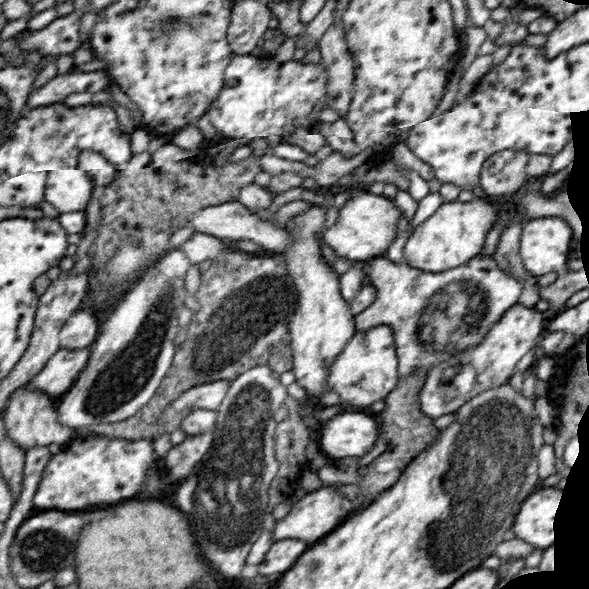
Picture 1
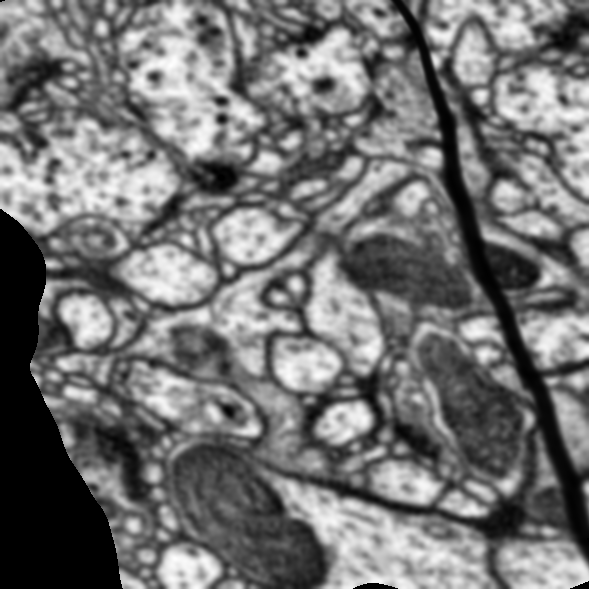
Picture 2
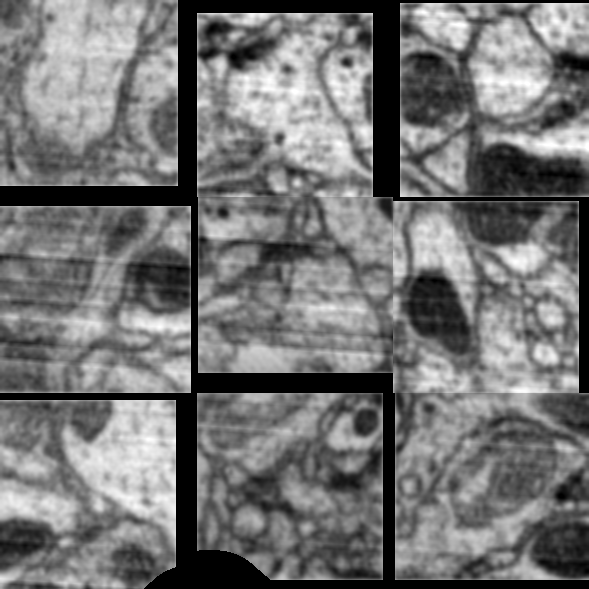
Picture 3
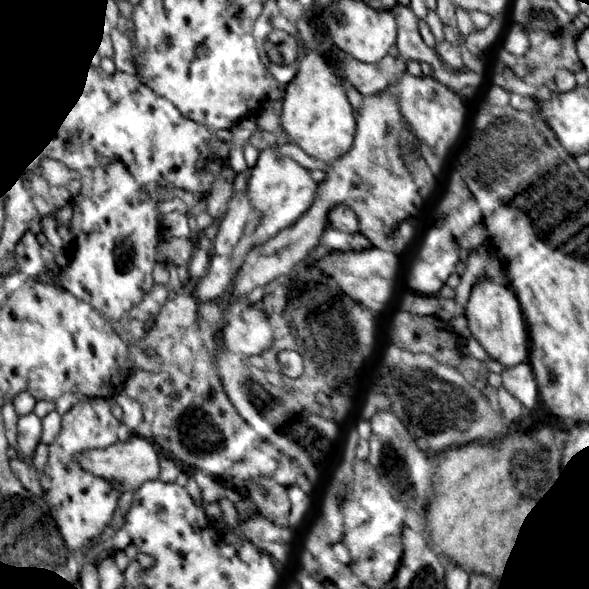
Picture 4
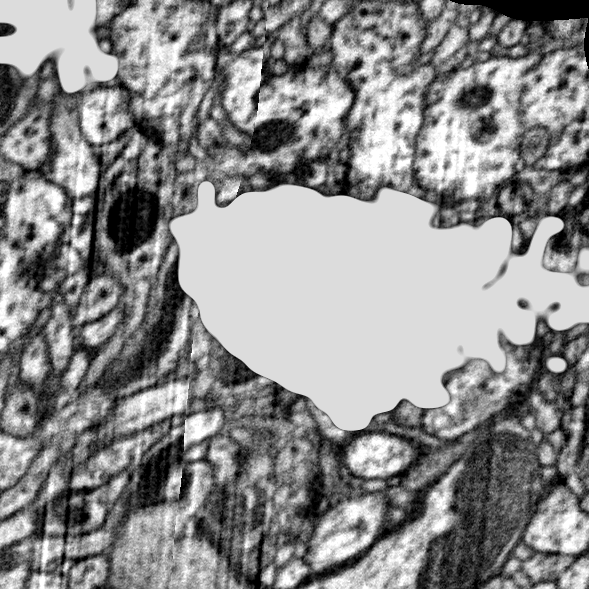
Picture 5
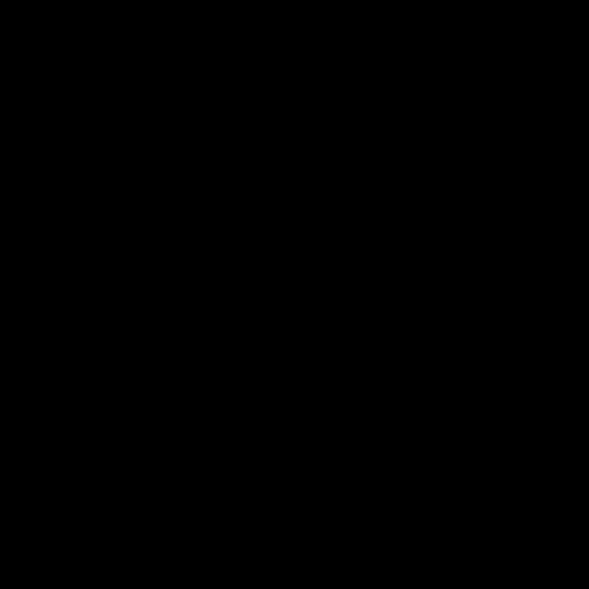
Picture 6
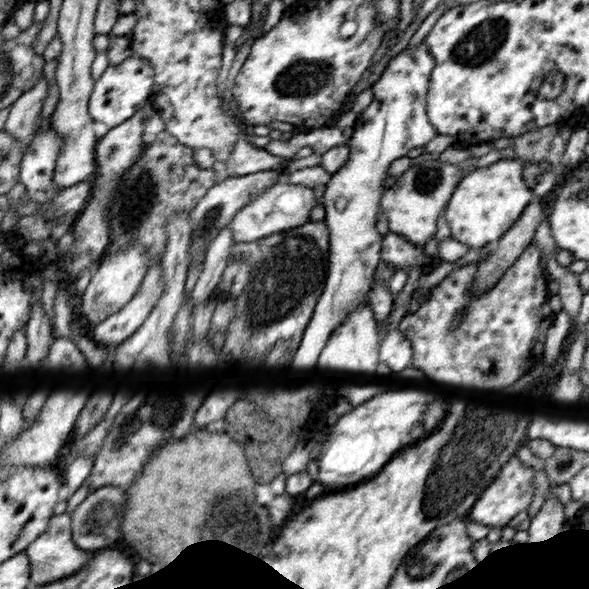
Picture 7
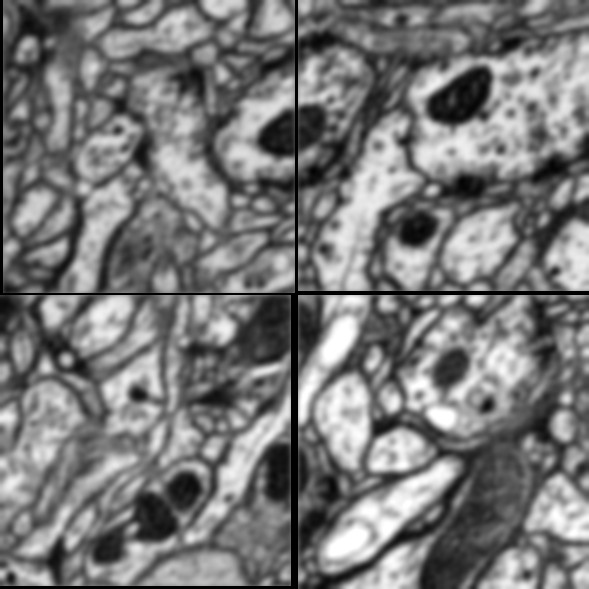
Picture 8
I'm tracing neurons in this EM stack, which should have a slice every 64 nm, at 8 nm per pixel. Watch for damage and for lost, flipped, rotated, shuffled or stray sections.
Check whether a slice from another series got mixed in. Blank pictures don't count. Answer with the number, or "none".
3

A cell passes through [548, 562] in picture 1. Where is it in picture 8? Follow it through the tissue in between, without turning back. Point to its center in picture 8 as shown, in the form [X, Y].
[587, 577]

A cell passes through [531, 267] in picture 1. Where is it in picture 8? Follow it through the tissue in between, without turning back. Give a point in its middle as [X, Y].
[576, 260]

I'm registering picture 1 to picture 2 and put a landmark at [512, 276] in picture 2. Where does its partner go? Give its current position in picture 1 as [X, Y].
[104, 403]

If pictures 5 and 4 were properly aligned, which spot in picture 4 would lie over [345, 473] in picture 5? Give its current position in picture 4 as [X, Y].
[438, 293]

